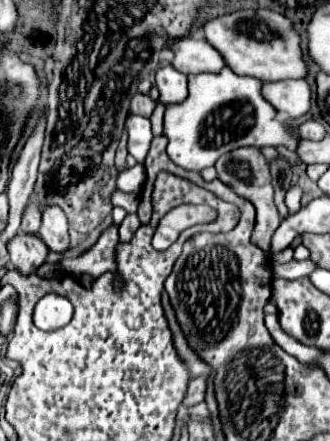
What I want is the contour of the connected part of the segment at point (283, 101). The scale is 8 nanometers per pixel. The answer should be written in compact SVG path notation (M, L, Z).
M280 80L266 82L262 86L262 96L288 118L300 118L310 112L312 90L306 80Z

